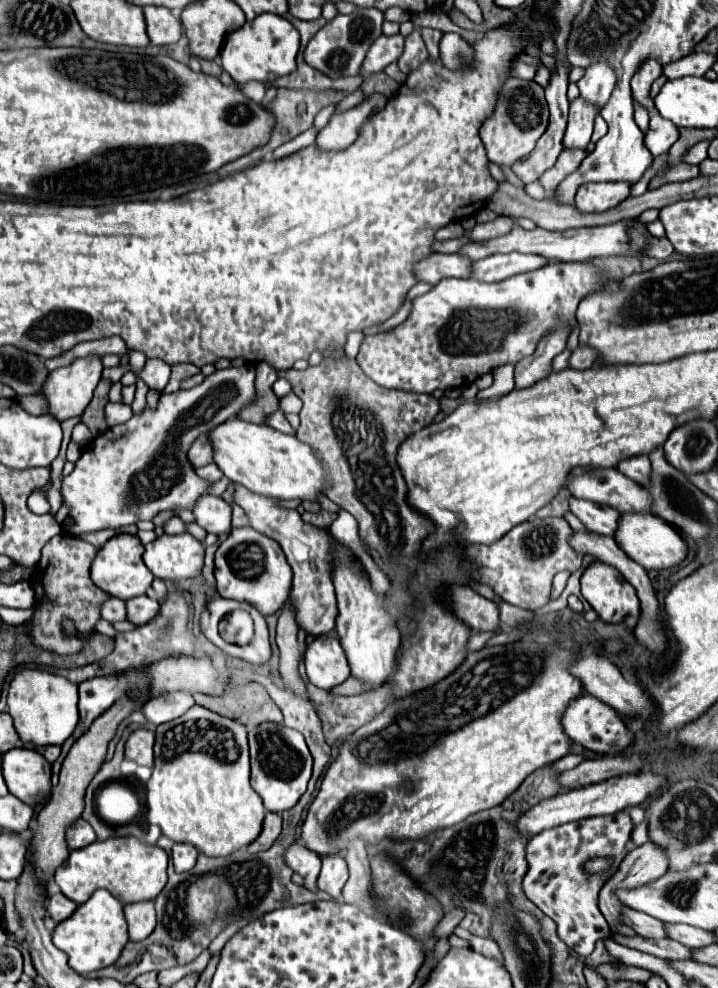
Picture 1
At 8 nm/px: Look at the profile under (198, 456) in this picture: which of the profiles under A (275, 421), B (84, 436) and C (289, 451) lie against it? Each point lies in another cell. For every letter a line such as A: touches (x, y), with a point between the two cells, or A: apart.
A: apart
B: apart
C: touches (212, 446)

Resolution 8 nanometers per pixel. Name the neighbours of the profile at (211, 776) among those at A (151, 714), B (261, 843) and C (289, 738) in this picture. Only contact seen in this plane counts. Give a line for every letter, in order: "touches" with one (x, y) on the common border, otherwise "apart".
A: touches (175, 718)
B: touches (260, 832)
C: touches (250, 774)

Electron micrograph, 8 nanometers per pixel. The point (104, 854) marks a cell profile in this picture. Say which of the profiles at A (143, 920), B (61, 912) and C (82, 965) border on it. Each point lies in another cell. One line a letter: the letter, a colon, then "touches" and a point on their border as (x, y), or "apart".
A: touches (138, 902)
B: touches (66, 896)
C: touches (108, 891)

